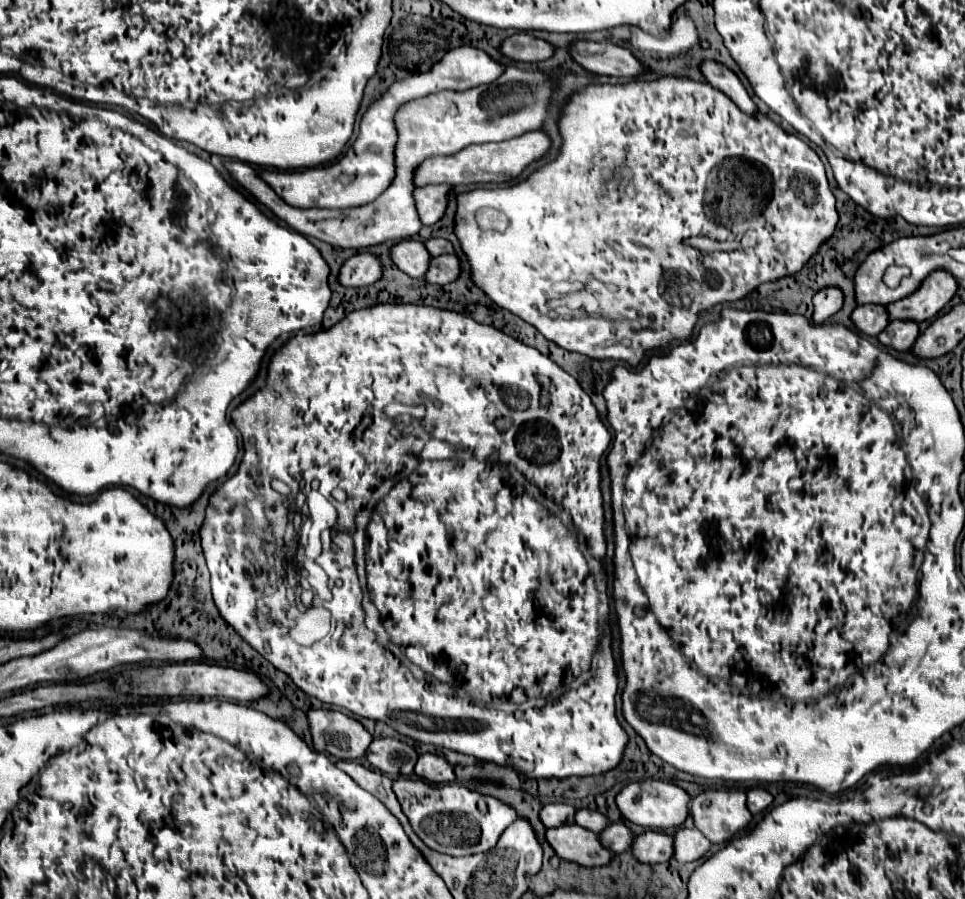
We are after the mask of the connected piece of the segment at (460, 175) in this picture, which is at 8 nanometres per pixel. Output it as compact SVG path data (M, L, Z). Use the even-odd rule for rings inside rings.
M539 129L529 131L519 137L501 141L501 143L483 143L483 145L469 145L467 149L451 155L451 157L431 157L429 161L421 163L415 181L417 187L431 185L431 183L443 183L443 185L471 185L471 183L505 183L519 173L525 171L527 165L543 159L551 151L551 137Z

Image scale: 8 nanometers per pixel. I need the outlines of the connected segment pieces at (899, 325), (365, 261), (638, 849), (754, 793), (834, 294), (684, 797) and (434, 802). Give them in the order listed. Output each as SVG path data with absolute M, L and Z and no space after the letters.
M911 319L889 321L887 329L879 333L879 341L897 351L907 351L919 337L919 325Z
M365 251L347 259L339 273L339 283L345 287L367 287L379 281L383 275L383 263L377 255Z
M645 831L633 839L631 851L641 863L665 863L673 859L673 837L659 831Z
M755 787L747 793L747 807L751 813L761 813L773 803L773 795L761 787Z
M823 287L815 293L813 297L813 305L815 305L815 313L813 313L813 321L815 323L825 323L833 313L837 313L843 305L843 291L839 287Z
M645 779L645 781L639 781L639 783L627 785L617 795L617 805L629 821L633 821L641 827L669 829L669 827L679 827L687 819L691 797L679 785L673 785L673 783L667 783L667 781L657 781L657 779Z
M395 779L393 791L421 841L431 849L453 857L489 851L501 833L517 819L517 811L511 805L477 791L469 791L463 785L431 785L423 779Z

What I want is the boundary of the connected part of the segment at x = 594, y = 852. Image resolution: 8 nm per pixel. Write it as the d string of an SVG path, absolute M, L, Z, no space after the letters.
M575 823L547 829L547 841L559 857L577 861L579 865L607 865L613 859L613 853L607 847L603 847L597 833Z

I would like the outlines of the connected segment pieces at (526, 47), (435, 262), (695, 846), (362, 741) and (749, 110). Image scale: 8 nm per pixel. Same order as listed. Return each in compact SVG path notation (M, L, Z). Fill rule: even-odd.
M517 33L503 41L501 51L509 59L535 63L535 61L545 61L545 59L553 57L555 45L551 45L549 41L543 41L543 39L535 39L529 33Z
M439 255L431 259L429 273L425 277L429 283L447 285L459 279L459 257L457 255Z
M681 829L675 833L675 859L677 861L697 861L711 847L711 841L697 829Z
M313 709L307 717L315 749L337 759L361 759L373 743L373 735L365 725L341 711Z
M703 61L701 73L713 87L723 91L743 113L747 113L747 115L757 113L757 105L753 103L753 99L749 97L749 93L743 87L743 83L731 69L727 69L725 65L719 65L715 61Z

